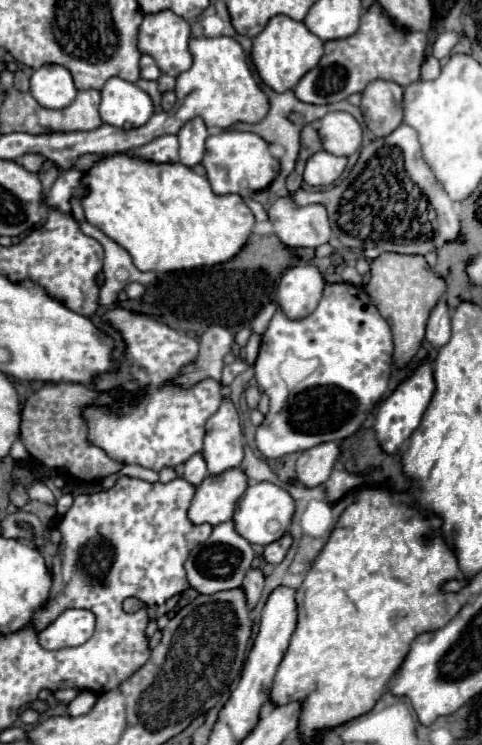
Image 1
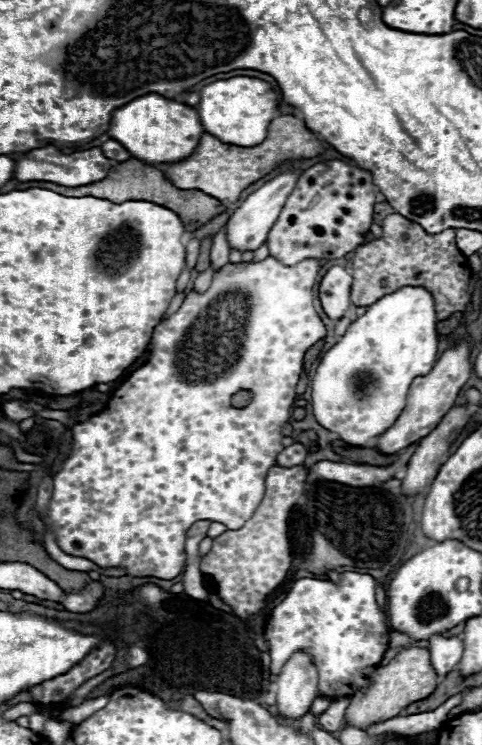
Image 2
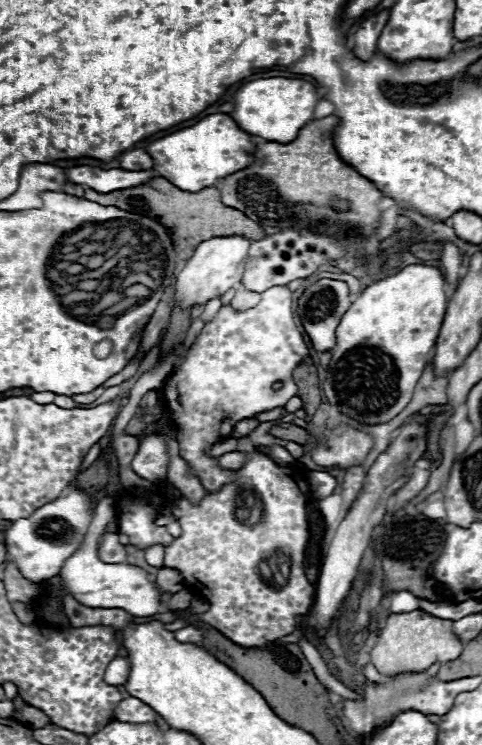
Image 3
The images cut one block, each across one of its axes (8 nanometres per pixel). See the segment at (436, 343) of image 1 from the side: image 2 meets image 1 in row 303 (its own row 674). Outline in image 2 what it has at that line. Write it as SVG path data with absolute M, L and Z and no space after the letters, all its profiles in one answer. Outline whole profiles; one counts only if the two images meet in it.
M430 636L428 638L430 644L430 654L432 654L432 666L438 672L438 676L448 674L450 670L454 670L454 666L460 662L462 652L464 652L464 642L462 636Z

